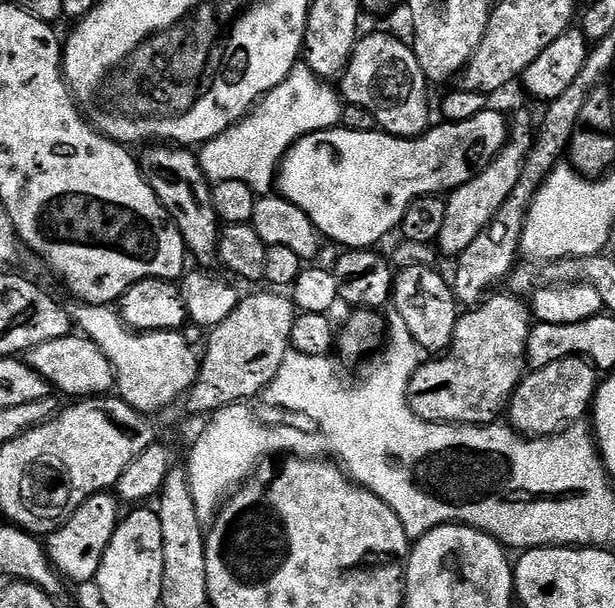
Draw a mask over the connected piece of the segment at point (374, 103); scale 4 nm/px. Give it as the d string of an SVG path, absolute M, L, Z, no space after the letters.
M388 33L361 36L344 69L344 76L339 78L338 89L347 104L370 111L377 126L391 137L420 137L433 124L432 113L428 110L430 82L424 78L407 40L399 41Z

